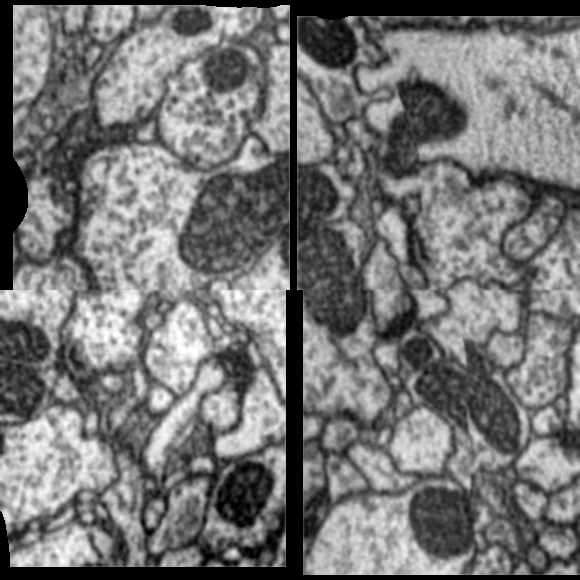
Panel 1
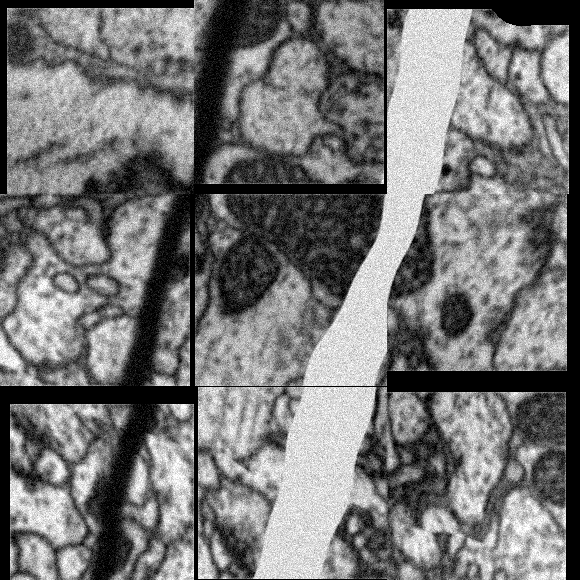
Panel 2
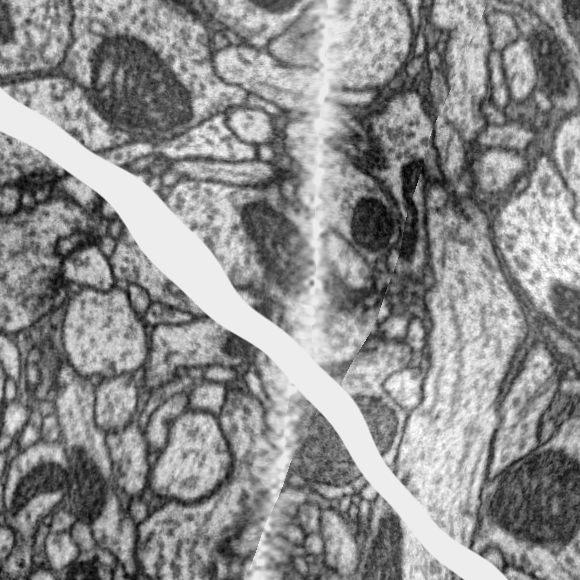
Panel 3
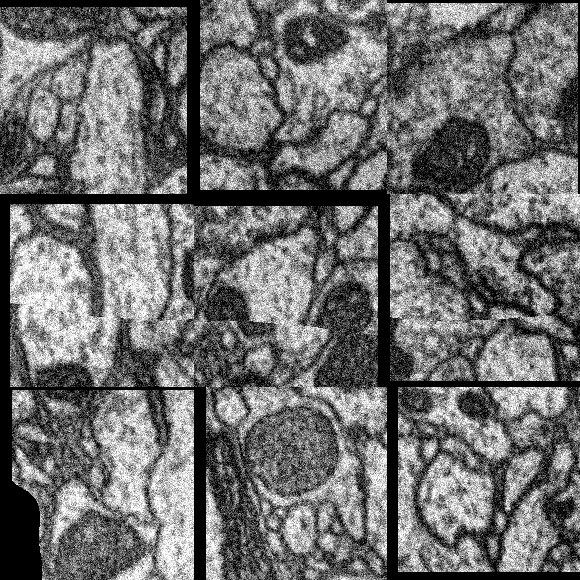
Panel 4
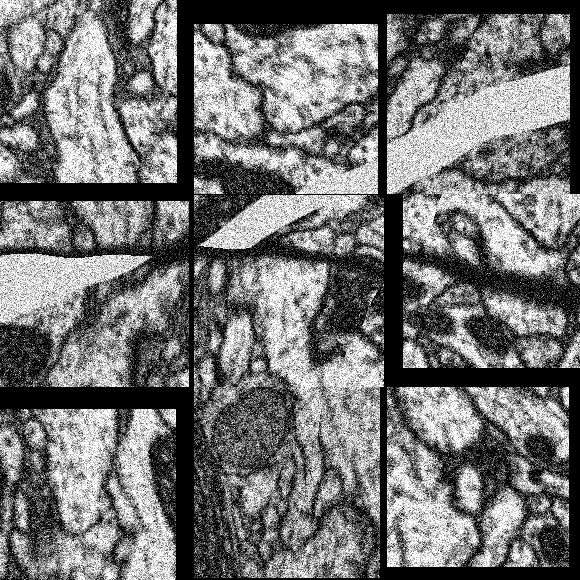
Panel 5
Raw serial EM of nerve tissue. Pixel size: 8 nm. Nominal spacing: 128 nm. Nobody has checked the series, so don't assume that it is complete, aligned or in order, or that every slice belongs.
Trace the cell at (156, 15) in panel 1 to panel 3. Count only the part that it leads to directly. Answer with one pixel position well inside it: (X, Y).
(503, 31)

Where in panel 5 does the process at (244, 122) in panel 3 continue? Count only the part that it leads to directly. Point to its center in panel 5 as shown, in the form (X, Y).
(418, 86)

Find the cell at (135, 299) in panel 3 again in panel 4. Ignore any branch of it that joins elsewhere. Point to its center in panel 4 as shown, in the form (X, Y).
(471, 349)

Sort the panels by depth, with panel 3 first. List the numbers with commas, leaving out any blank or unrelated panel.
3, 4, 5, 2, 1

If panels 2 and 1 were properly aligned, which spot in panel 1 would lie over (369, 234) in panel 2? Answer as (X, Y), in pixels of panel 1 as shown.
(211, 211)

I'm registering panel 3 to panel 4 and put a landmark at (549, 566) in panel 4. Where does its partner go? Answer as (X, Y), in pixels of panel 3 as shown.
(88, 538)

